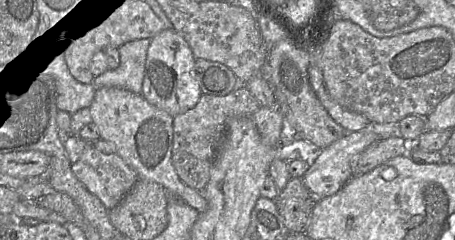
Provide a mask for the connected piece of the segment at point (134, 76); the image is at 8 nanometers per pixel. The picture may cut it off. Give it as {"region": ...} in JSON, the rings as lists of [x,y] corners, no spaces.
{"region":[[[151,39],[134,40],[118,48],[120,65],[117,69],[108,69],[94,77],[92,85],[102,87],[119,87],[136,94],[142,94],[142,82],[145,74],[147,50]]]}

